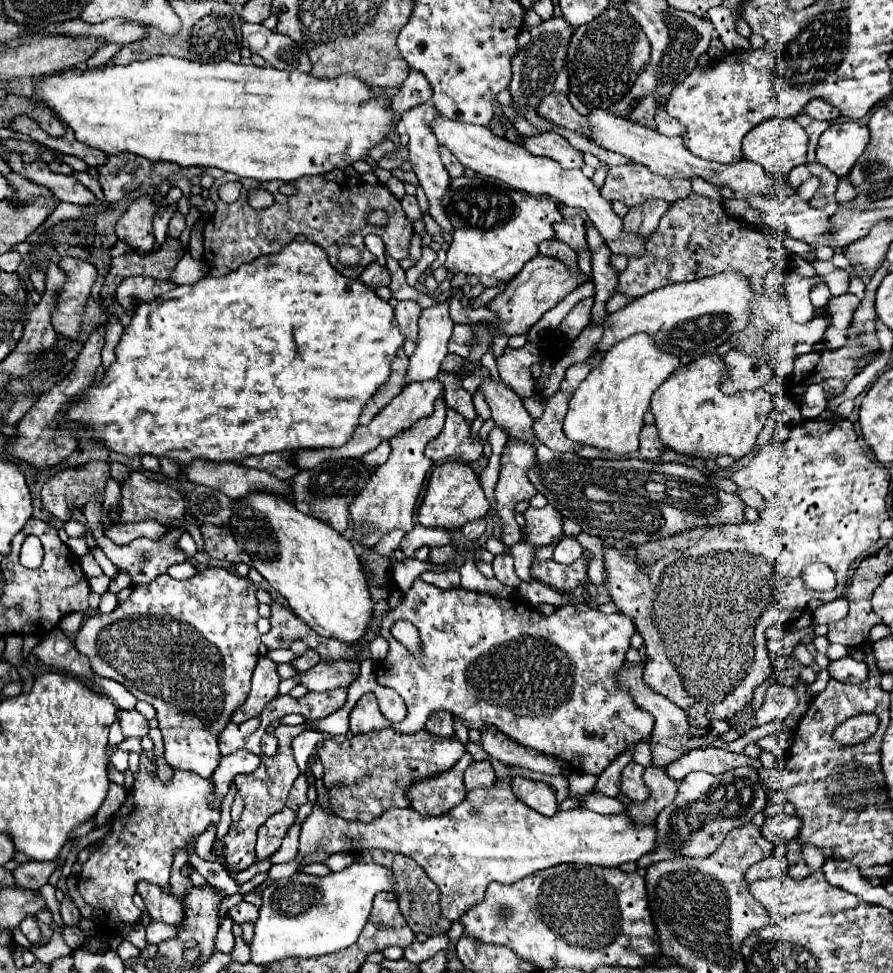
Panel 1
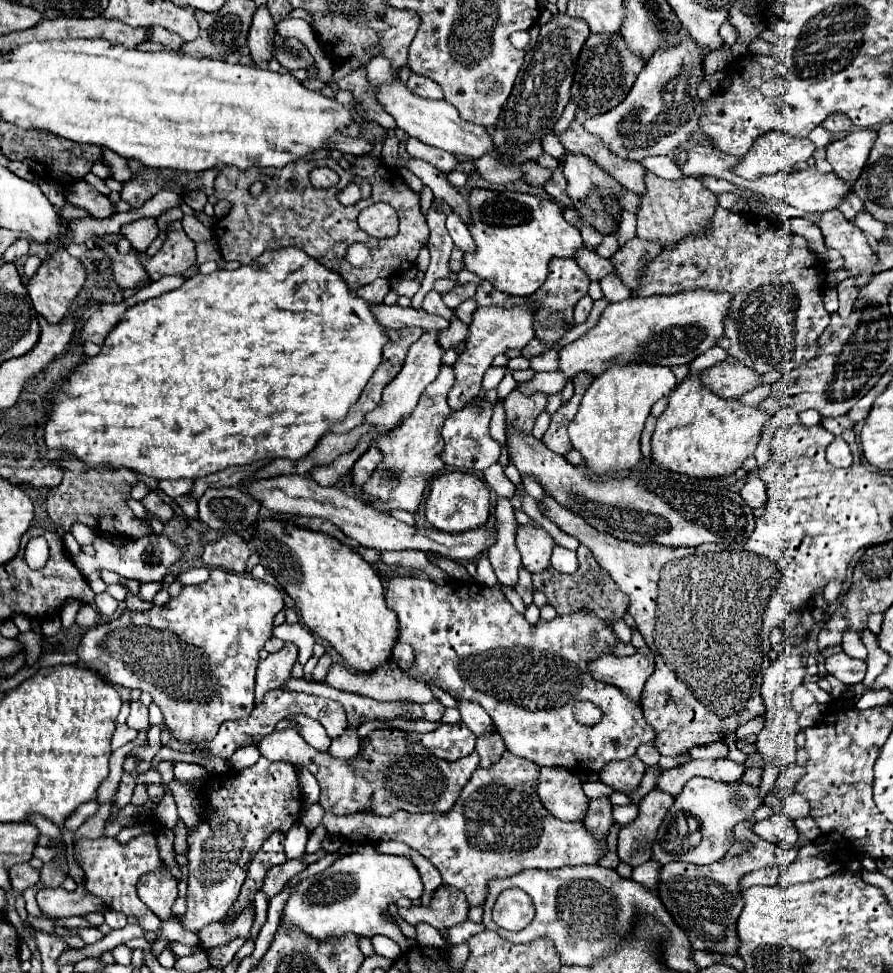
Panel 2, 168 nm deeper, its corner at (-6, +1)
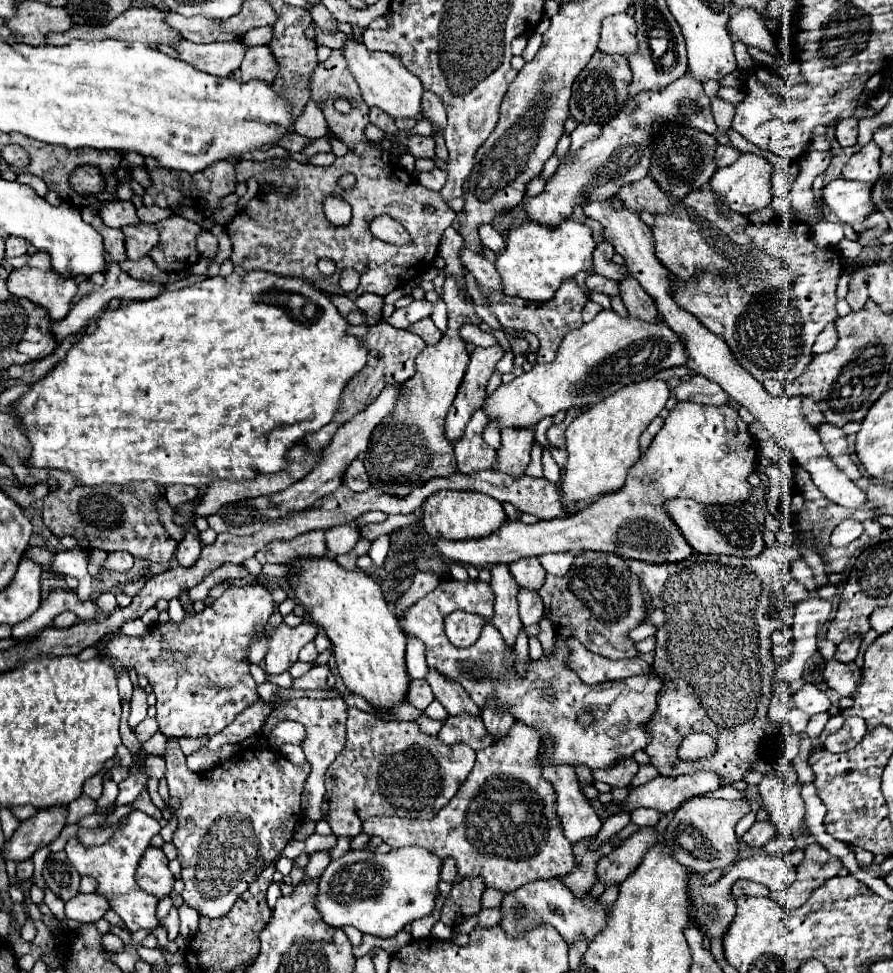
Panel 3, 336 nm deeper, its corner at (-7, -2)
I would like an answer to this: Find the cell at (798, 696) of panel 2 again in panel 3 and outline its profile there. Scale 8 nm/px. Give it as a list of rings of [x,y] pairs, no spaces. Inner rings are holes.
[[[806,683],[796,695],[794,695],[794,703],[800,711],[814,715],[814,713],[822,713],[830,709],[830,699],[826,697],[824,691],[820,691],[816,685]]]

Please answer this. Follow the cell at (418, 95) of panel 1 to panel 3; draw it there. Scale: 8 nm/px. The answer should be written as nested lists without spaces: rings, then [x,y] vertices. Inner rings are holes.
[[[424,91],[424,95],[422,95],[422,109],[424,109],[424,115],[426,115],[432,123],[436,123],[436,125],[440,125],[440,127],[446,125],[446,107],[444,107],[442,99],[440,99],[436,93]]]

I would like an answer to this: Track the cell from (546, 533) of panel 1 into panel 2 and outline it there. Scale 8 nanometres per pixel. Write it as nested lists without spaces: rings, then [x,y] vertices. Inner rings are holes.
[[[535,524],[521,526],[521,534],[517,534],[517,550],[521,554],[521,564],[531,574],[543,572],[551,566],[553,546],[553,538]]]

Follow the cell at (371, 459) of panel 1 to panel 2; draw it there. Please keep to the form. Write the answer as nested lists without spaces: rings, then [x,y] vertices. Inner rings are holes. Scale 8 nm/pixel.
[[[371,446],[371,448],[355,462],[355,466],[353,466],[353,484],[355,484],[355,486],[365,484],[365,480],[371,476],[371,472],[375,470],[375,466],[377,466],[377,462],[379,462],[381,458],[383,458],[381,452],[379,452],[375,446]]]

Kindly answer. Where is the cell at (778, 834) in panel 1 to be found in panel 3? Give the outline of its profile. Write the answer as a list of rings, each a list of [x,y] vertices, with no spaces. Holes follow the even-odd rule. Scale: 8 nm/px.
[[[756,821],[742,835],[742,841],[750,847],[764,847],[772,837],[774,837],[774,825],[770,825],[770,821]]]

